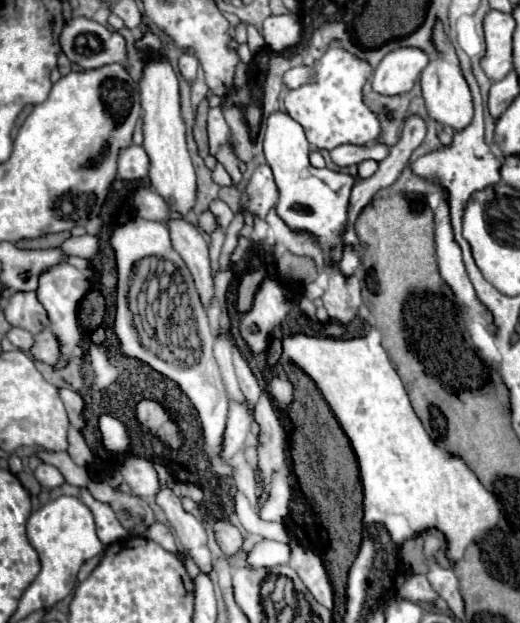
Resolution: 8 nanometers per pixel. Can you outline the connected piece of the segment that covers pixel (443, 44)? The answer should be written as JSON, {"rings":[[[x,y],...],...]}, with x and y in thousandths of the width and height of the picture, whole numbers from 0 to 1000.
{"rings":[[[838,32],[838,39],[835,39],[831,71],[838,74],[838,93],[823,100],[823,106],[812,112],[812,125],[808,125],[812,154],[819,164],[823,183],[827,183],[827,189],[846,196],[850,202],[888,209],[908,193],[908,151],[904,151],[904,141],[888,122],[877,80],[873,80],[873,74],[869,74],[869,67],[854,48],[850,32]]]}

